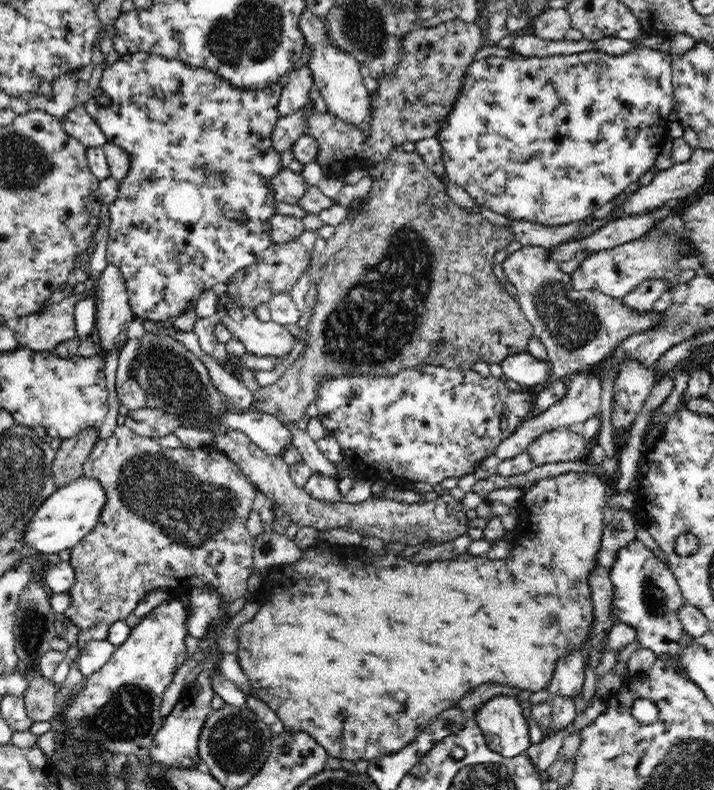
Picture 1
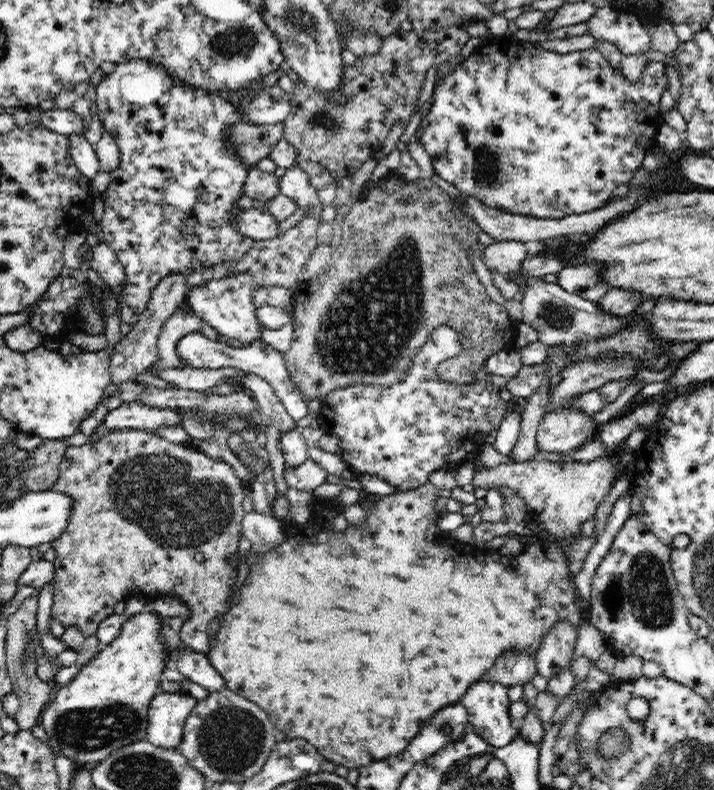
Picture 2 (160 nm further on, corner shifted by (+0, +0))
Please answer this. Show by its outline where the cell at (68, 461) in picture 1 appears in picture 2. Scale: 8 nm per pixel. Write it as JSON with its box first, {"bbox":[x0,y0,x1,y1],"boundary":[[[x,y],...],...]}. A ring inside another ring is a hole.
{"bbox":[20,440,68,492],"boundary":[[[45,440],[41,445],[31,450],[31,458],[27,460],[27,466],[20,472],[20,478],[24,481],[29,492],[52,490],[51,486],[59,477],[60,461],[68,447],[66,440]]]}

